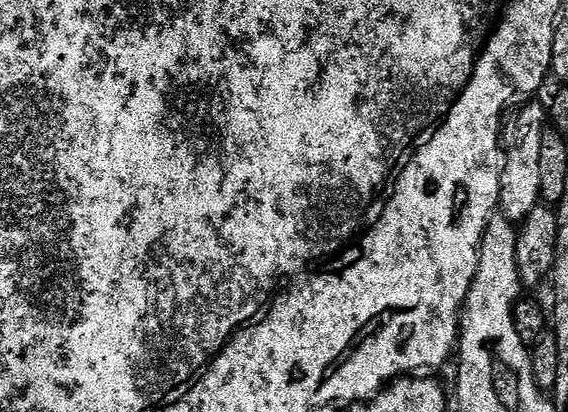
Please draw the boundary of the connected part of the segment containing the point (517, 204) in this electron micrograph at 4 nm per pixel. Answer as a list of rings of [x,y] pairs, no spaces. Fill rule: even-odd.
[[[527,103],[523,110],[515,117],[511,125],[511,138],[506,138],[505,156],[501,161],[499,170],[499,204],[502,216],[512,223],[522,223],[527,218],[529,211],[540,204],[541,180],[540,180],[540,152],[541,139],[545,126],[549,121],[549,113],[546,108]]]

